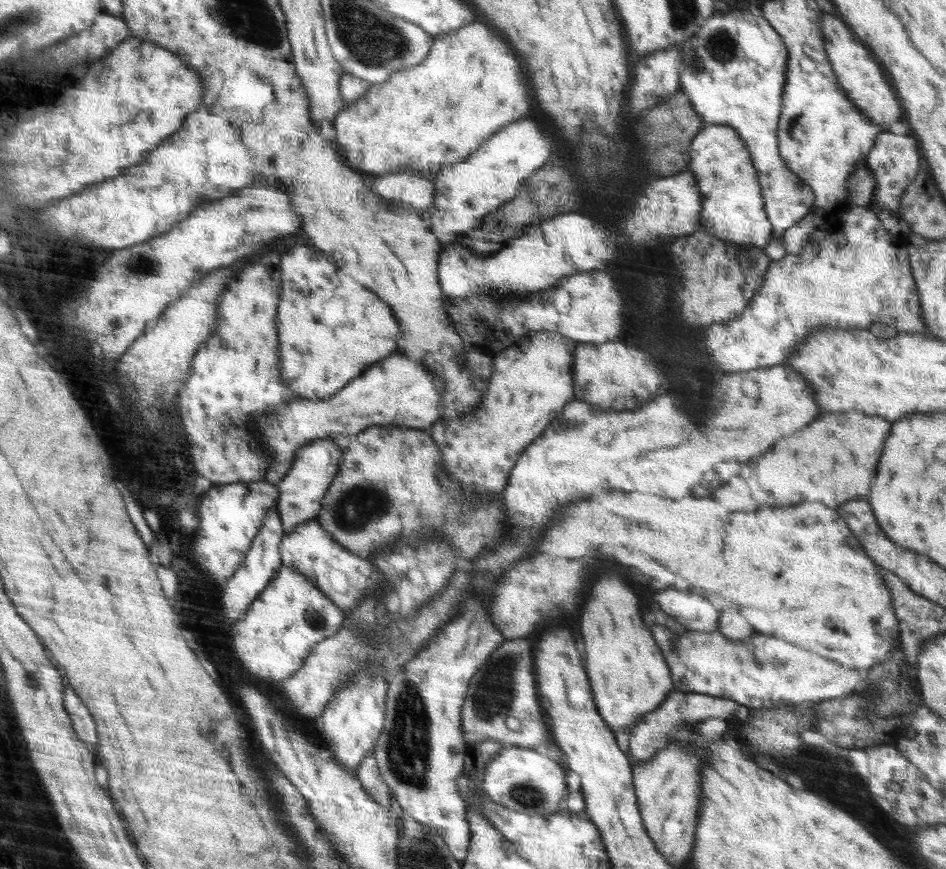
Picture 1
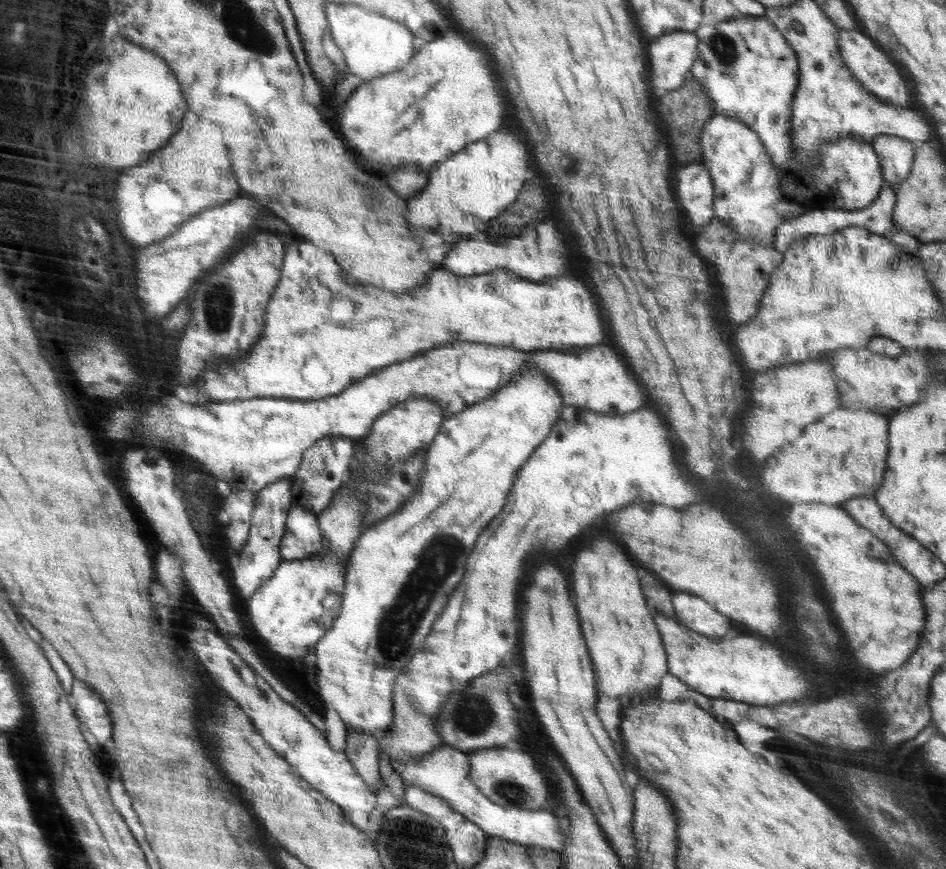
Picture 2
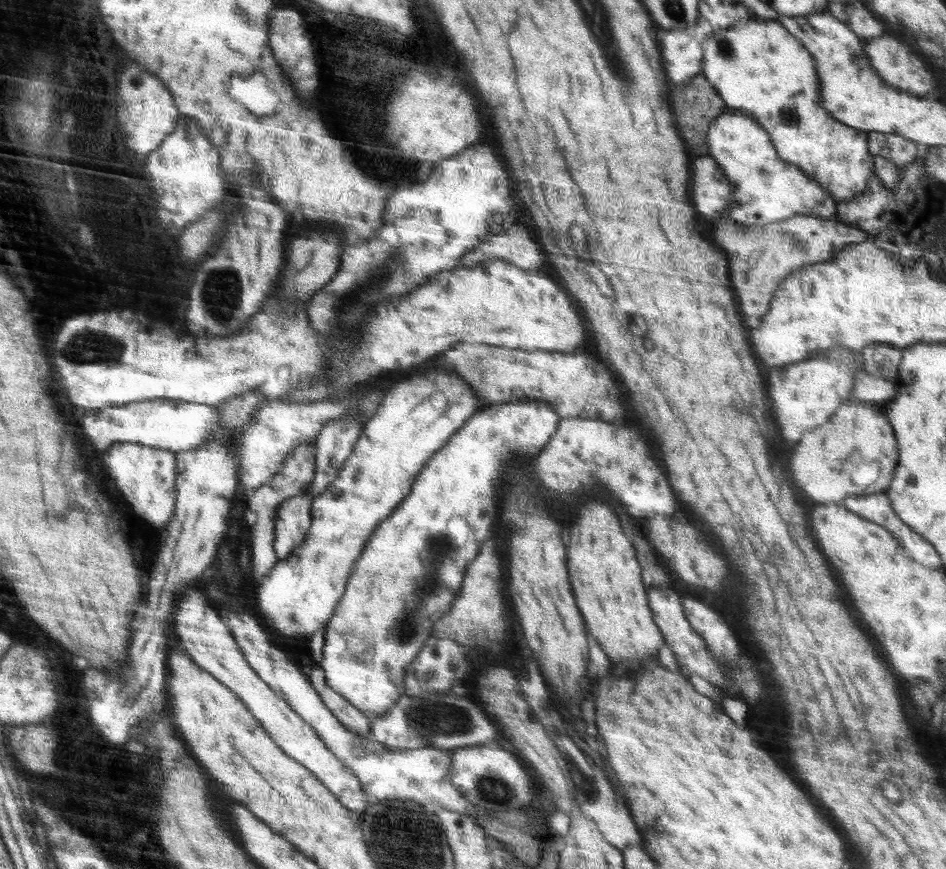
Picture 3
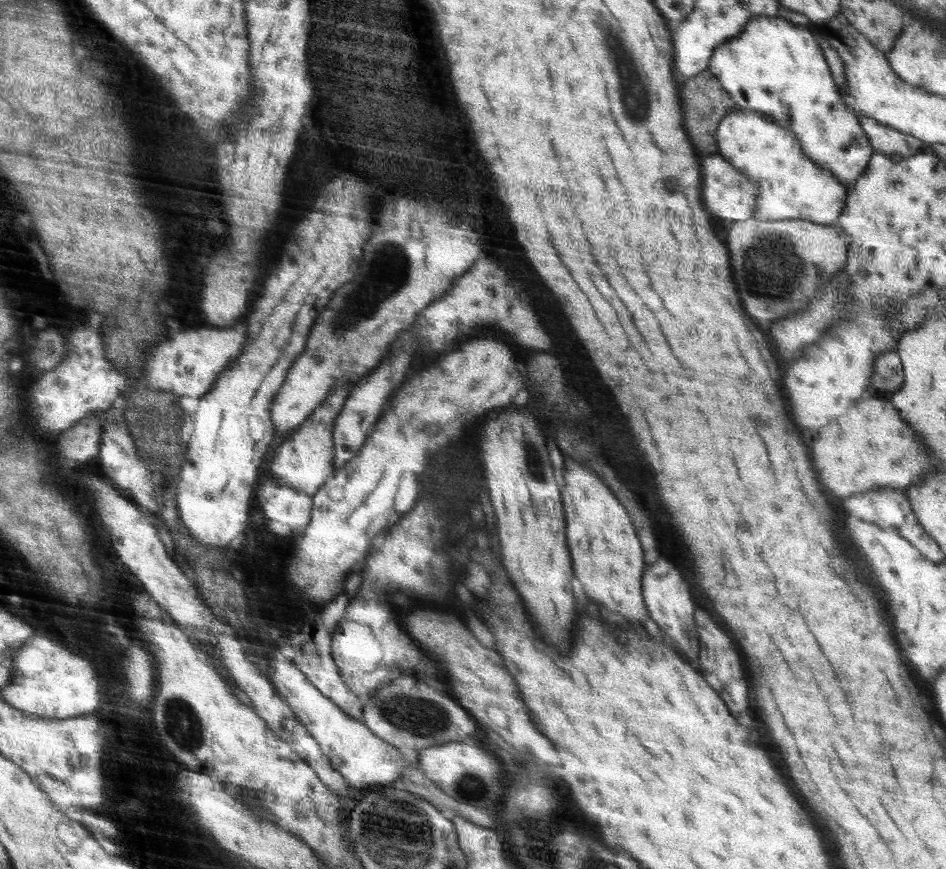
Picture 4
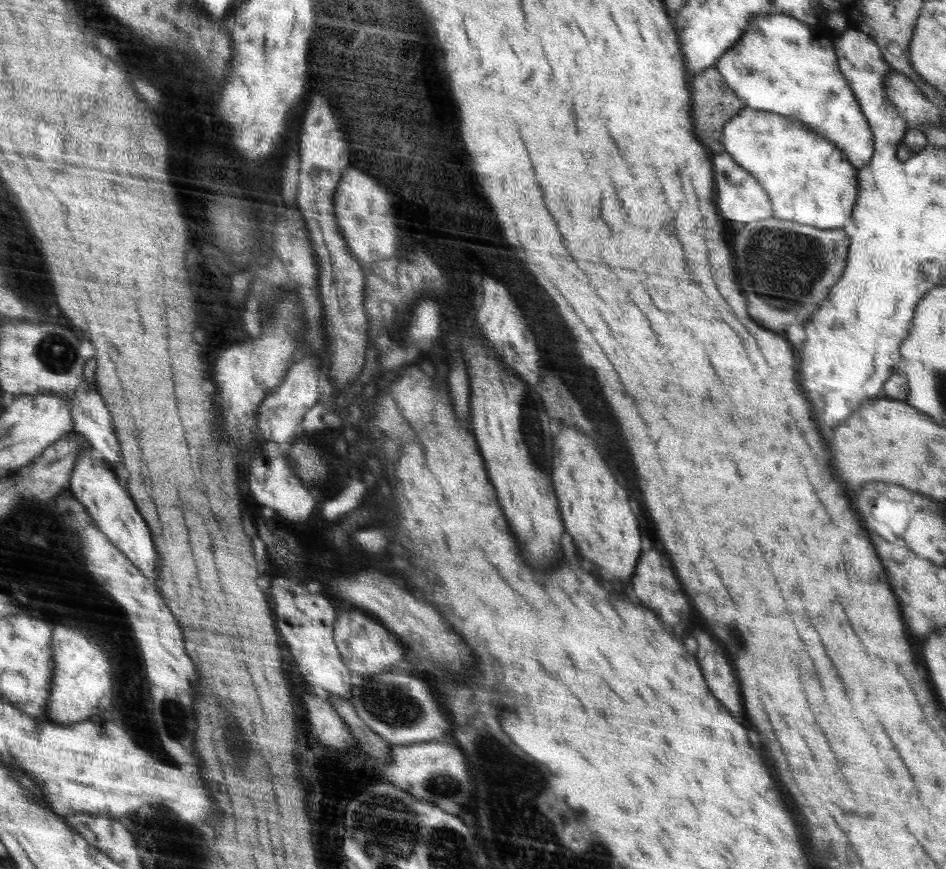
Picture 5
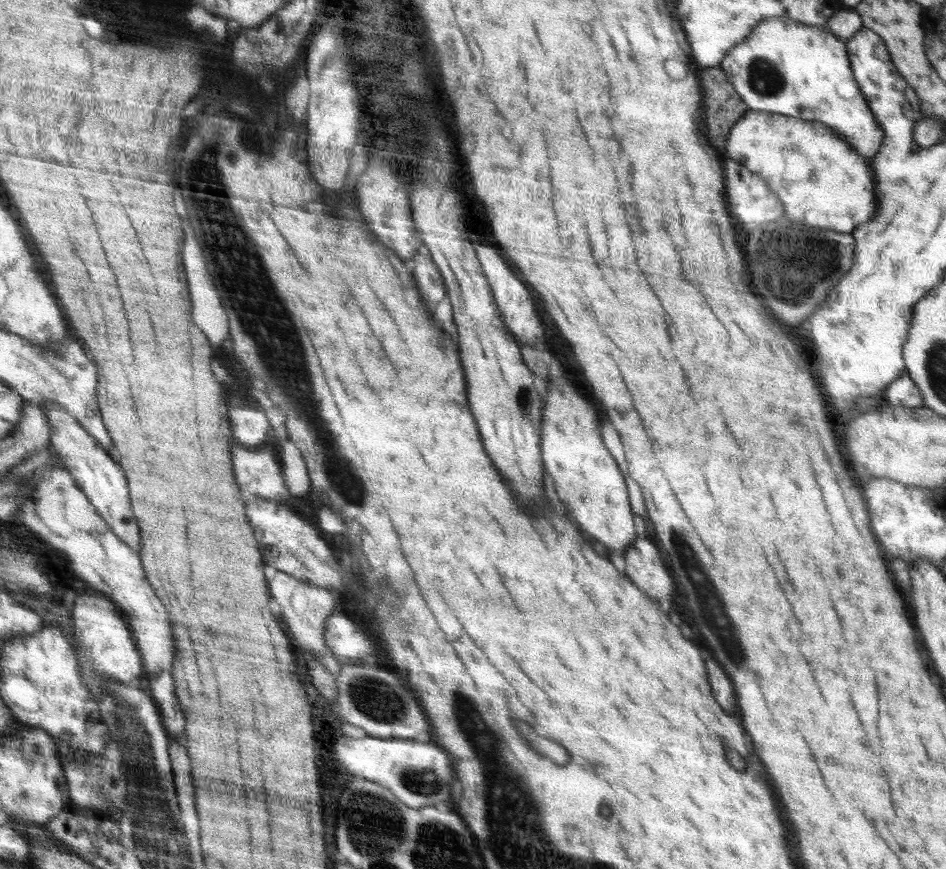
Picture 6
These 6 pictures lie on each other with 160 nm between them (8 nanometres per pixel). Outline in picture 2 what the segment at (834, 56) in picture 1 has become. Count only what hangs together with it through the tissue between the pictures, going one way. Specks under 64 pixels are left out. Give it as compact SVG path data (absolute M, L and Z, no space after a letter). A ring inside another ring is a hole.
M839 29L839 55L843 59L844 64L851 70L854 78L864 85L864 89L875 94L879 100L888 102L894 106L908 106L908 100L912 98L912 90L906 84L902 72L896 68L896 64L892 64L892 60L876 48L876 44L854 30Z

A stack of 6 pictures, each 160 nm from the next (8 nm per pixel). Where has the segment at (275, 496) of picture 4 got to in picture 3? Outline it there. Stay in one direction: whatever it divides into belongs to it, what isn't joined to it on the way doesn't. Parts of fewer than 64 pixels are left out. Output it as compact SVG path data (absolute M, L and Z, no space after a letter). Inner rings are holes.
M296 495L277 508L275 518L274 552L278 560L285 560L304 542L311 527L311 499Z

